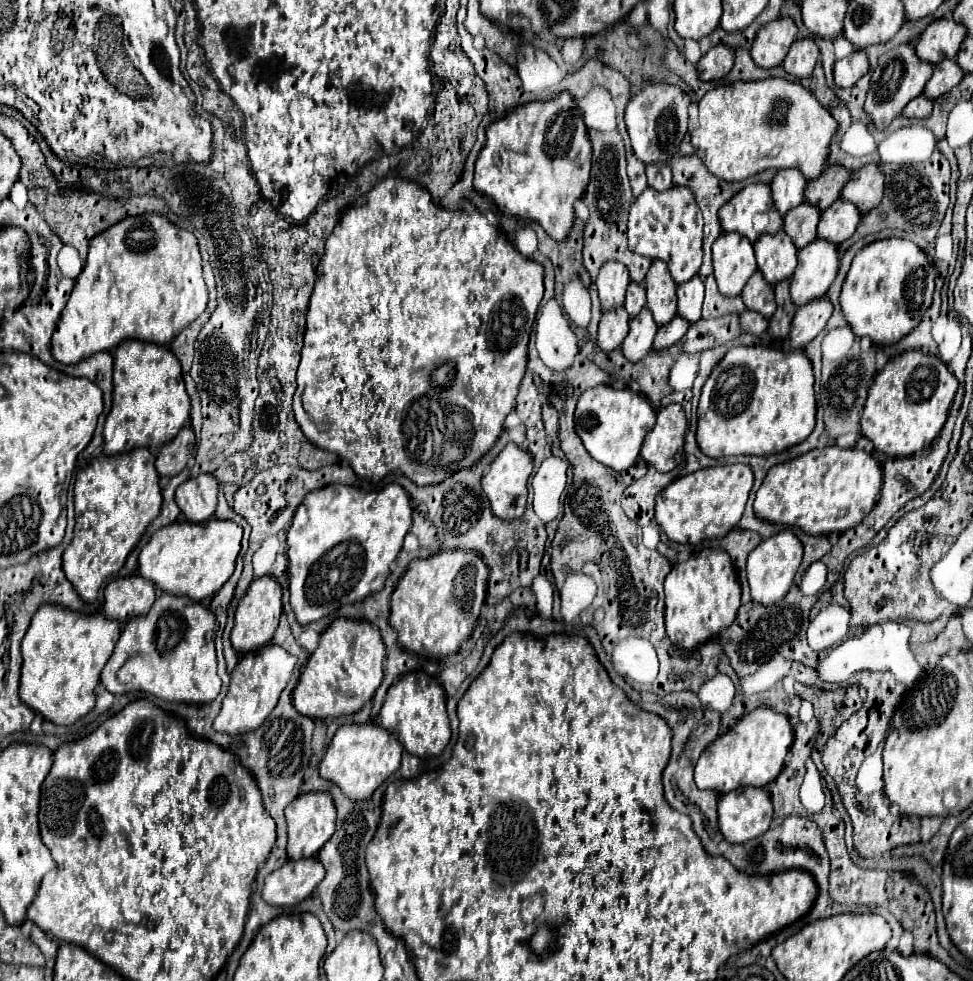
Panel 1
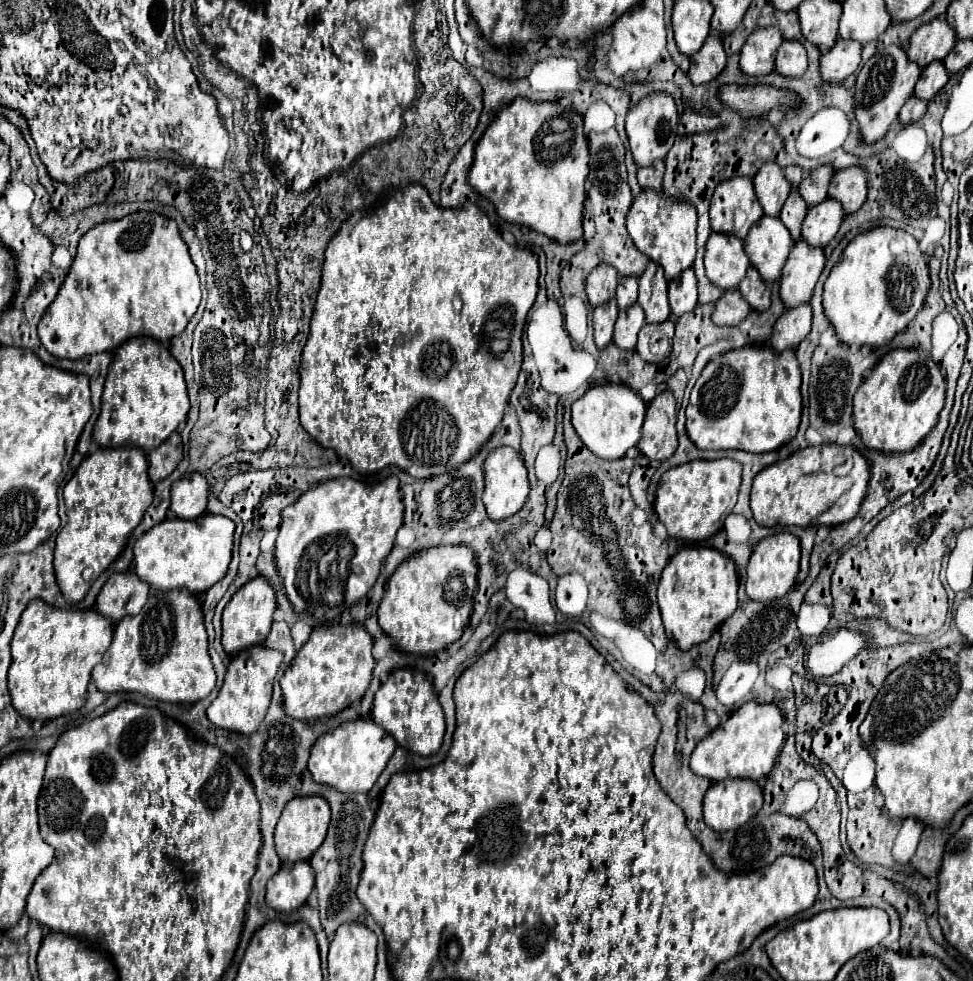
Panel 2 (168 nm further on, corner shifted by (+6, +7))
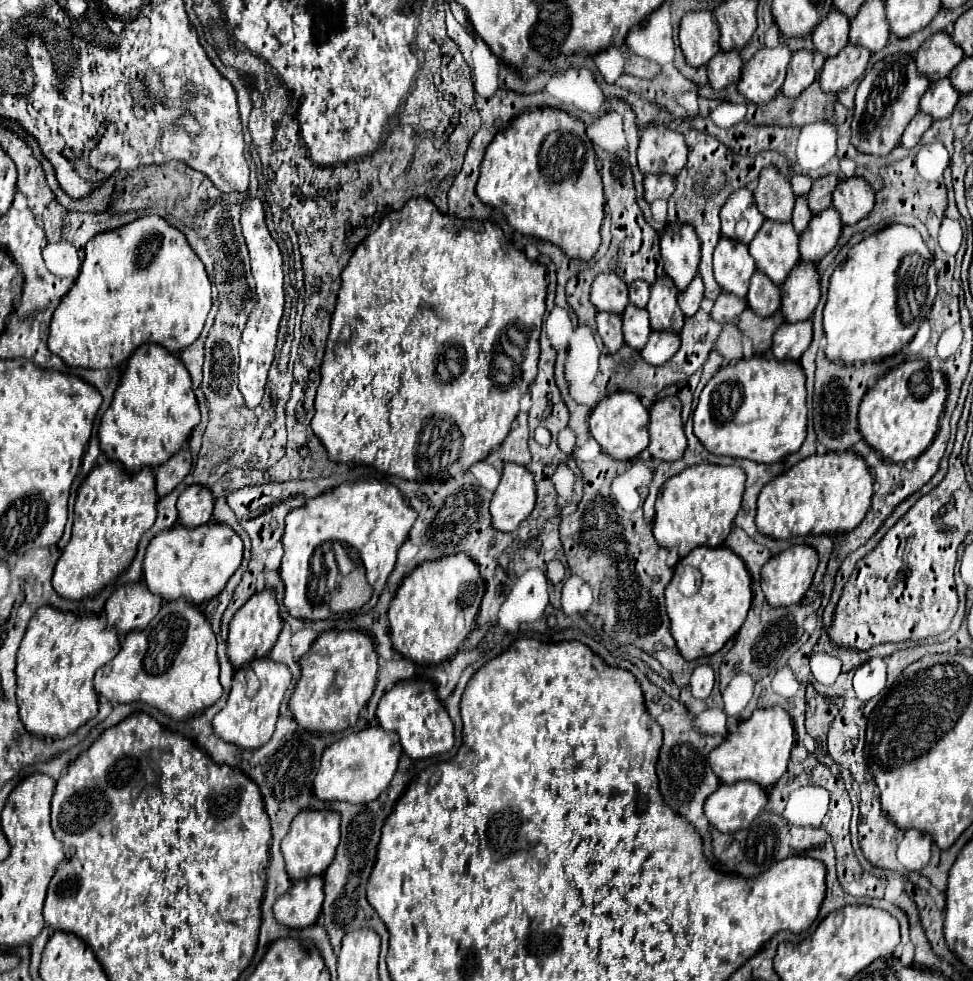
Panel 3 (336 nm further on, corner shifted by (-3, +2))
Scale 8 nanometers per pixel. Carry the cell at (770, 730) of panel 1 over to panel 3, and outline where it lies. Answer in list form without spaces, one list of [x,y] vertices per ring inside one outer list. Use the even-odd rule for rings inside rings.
[[[758,708],[752,712],[752,716],[738,724],[736,732],[728,734],[728,738],[710,752],[710,768],[724,784],[734,784],[740,780],[750,780],[760,786],[772,786],[778,782],[778,778],[786,772],[790,750],[796,744],[796,732],[790,714],[780,708]]]

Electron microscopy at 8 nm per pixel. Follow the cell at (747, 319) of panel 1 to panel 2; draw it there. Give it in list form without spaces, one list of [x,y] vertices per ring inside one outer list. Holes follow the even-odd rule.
[[[727,291],[717,303],[715,303],[715,313],[713,313],[713,321],[717,325],[729,325],[729,327],[737,327],[747,315],[749,315],[751,307],[749,303],[741,297],[741,293],[735,291]]]

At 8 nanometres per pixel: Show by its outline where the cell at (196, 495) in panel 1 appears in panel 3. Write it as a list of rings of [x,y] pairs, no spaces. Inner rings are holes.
[[[188,486],[178,498],[178,518],[182,526],[202,526],[210,520],[214,496],[206,486]]]

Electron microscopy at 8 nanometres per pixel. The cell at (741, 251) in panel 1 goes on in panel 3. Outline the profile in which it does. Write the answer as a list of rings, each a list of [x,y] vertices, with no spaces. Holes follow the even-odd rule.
[[[720,238],[718,246],[714,250],[714,278],[722,290],[736,294],[738,298],[746,298],[754,270],[756,270],[756,266],[754,266],[752,256],[748,254],[746,244],[742,244],[740,240],[734,240],[734,238]]]

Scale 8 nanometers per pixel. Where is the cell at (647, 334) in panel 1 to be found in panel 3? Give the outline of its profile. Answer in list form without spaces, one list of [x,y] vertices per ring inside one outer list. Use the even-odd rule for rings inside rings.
[[[628,304],[624,314],[622,314],[622,322],[624,322],[624,340],[630,348],[642,350],[652,328],[648,324],[648,312],[642,308],[636,308],[634,304]]]

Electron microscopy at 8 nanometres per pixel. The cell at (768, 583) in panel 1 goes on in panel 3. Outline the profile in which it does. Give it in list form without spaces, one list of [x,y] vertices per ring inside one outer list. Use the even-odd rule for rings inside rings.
[[[790,546],[762,568],[762,590],[770,606],[798,604],[812,584],[818,554],[812,546]]]

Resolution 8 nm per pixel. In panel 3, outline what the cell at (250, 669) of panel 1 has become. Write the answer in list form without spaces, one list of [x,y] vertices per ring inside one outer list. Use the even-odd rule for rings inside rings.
[[[260,658],[254,660],[252,664],[244,666],[235,671],[234,680],[232,680],[232,690],[228,694],[228,702],[226,706],[214,716],[214,734],[230,744],[236,744],[240,748],[260,748],[262,744],[266,744],[266,740],[270,740],[276,720],[278,720],[278,708],[280,702],[290,686],[292,674],[290,668],[286,668],[286,664],[278,664],[270,658]],[[247,670],[256,672],[256,676],[260,678],[260,690],[254,698],[246,698],[247,691]]]

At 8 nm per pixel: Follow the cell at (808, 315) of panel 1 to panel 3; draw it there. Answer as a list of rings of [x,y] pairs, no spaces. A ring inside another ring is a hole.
[[[810,320],[804,322],[796,322],[796,324],[782,324],[782,328],[778,328],[778,332],[774,334],[774,358],[780,362],[786,360],[800,360],[802,352],[806,352],[806,348],[810,346],[810,336],[812,336],[812,328],[810,328]]]

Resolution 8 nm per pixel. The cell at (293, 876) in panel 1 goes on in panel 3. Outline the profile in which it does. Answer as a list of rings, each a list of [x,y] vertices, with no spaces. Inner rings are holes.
[[[312,876],[300,882],[294,882],[292,888],[280,896],[274,904],[274,916],[282,926],[288,928],[308,928],[316,924],[322,910],[322,876]]]

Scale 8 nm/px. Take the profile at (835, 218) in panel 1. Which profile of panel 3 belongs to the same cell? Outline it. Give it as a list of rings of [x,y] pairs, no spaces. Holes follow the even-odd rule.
[[[828,208],[812,216],[808,228],[800,234],[800,260],[802,262],[818,262],[824,258],[834,246],[842,232],[842,222],[838,218],[836,208]]]

